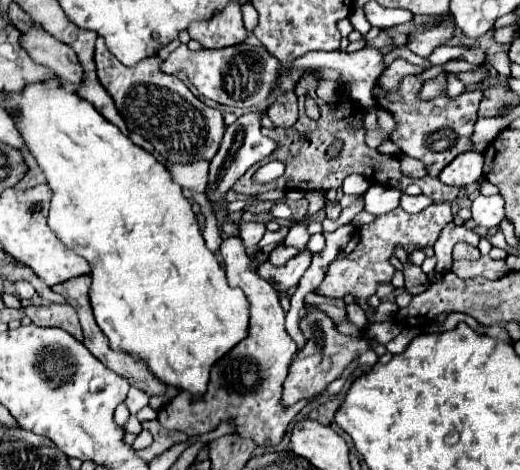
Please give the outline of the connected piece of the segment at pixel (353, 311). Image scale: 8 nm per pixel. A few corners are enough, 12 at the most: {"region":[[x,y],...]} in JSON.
{"region":[[357,304],[347,306],[347,318],[355,326],[367,326],[365,312]]}

